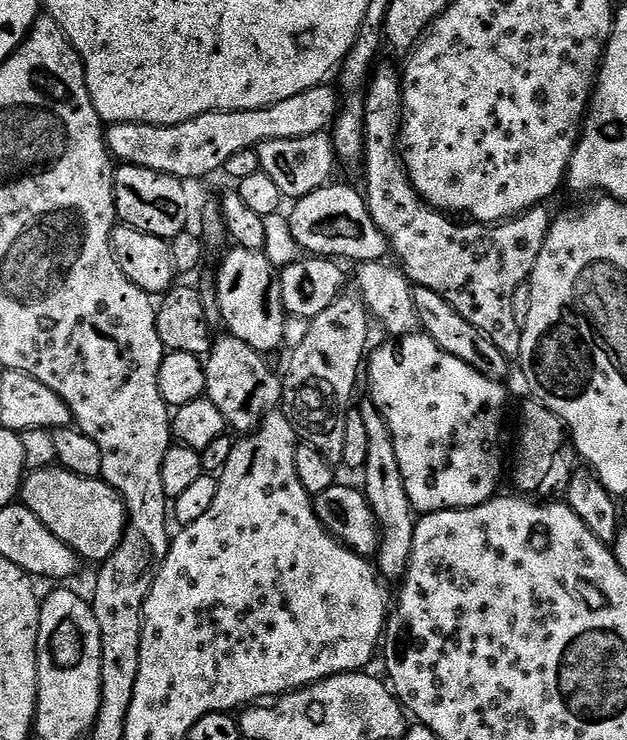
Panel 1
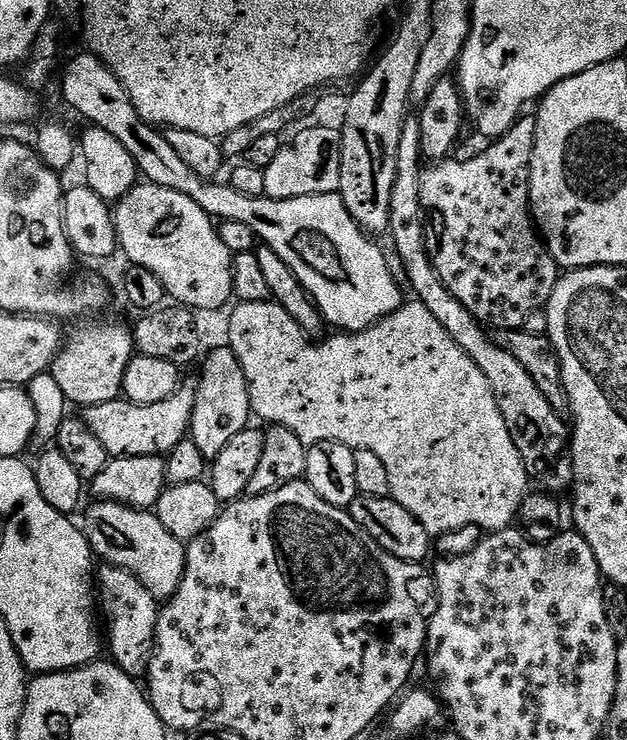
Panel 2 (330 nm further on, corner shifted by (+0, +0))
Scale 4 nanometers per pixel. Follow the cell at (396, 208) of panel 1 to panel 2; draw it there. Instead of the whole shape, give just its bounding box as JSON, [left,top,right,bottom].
[420,118,562,330]

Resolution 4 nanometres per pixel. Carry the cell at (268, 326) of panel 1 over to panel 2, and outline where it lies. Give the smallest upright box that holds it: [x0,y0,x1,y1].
[114,182,234,314]

